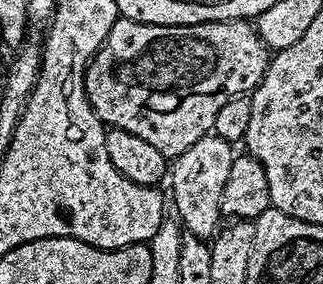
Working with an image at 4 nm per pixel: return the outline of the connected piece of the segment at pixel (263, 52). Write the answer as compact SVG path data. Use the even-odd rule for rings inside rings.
M119 18L111 26L111 34L103 42L103 46L93 55L93 61L85 71L85 93L101 119L101 123L109 128L122 128L139 138L143 142L151 142L155 150L159 150L166 158L176 158L185 151L190 150L195 142L213 132L215 114L223 110L225 103L233 96L243 96L252 93L257 83L263 78L271 59L270 49L257 37L256 27L248 19L244 20L208 20L205 24L144 24L141 20L127 20Z

